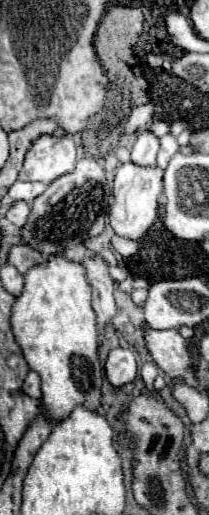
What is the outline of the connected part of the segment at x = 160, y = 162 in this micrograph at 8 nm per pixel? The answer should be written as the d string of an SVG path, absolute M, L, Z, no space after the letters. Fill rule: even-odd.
M165 135L161 137L161 149L159 149L159 155L157 155L157 167L165 169L169 159L179 151L179 145L177 145L177 139L173 135Z

